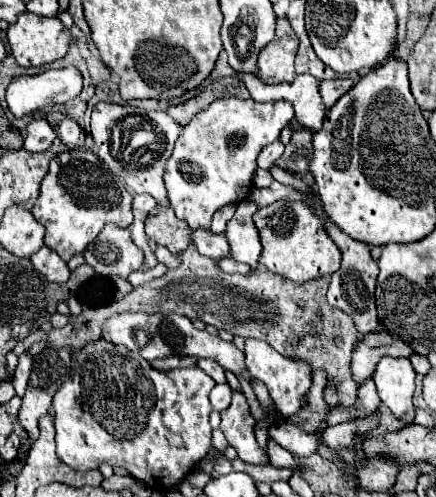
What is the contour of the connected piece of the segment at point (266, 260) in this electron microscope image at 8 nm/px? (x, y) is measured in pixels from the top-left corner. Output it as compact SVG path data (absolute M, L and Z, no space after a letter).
M285 199L277 201L273 205L261 207L253 215L253 221L259 229L263 245L259 263L269 271L283 275L295 283L307 283L309 279L333 275L339 269L341 251L325 233L323 223L315 219L315 215L307 207L303 207L303 203L285 201Z

